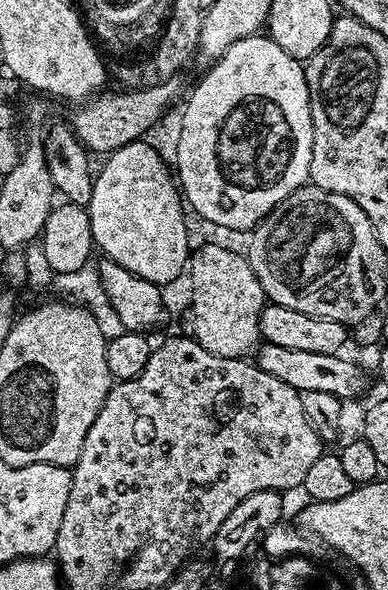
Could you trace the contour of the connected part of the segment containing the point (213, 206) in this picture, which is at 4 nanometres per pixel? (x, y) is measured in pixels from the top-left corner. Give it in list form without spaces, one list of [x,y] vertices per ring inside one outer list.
[[[256,34],[238,40],[208,68],[211,69],[200,78],[199,85],[192,90],[191,97],[188,98],[187,105],[183,108],[183,121],[179,124],[179,145],[175,148],[176,165],[174,164],[174,167],[177,169],[177,184],[190,211],[192,208],[201,219],[208,220],[209,223],[216,224],[219,228],[232,228],[235,232],[241,231],[242,228],[251,230],[259,221],[264,220],[282,200],[289,198],[289,194],[293,194],[308,183],[311,174],[311,151],[313,150],[313,122],[311,121],[311,99],[309,98],[307,73],[300,61],[285,54],[285,50],[281,50],[281,46],[277,46],[277,42],[273,42],[267,34]]]

